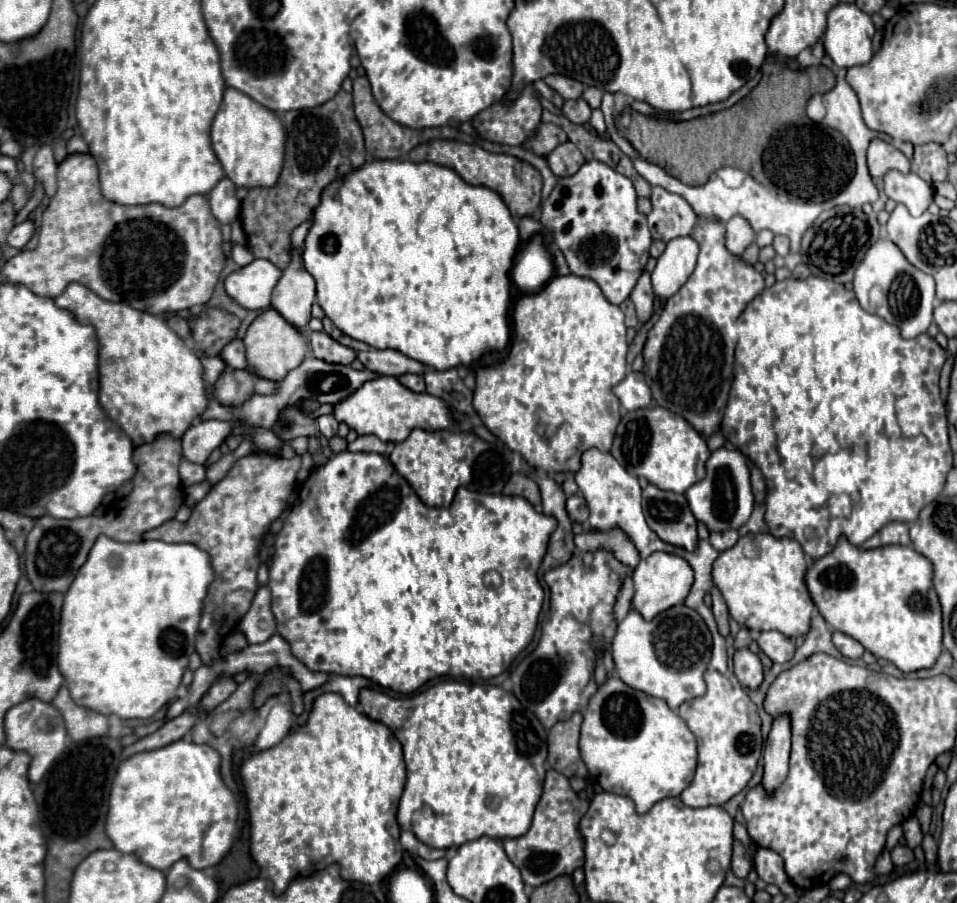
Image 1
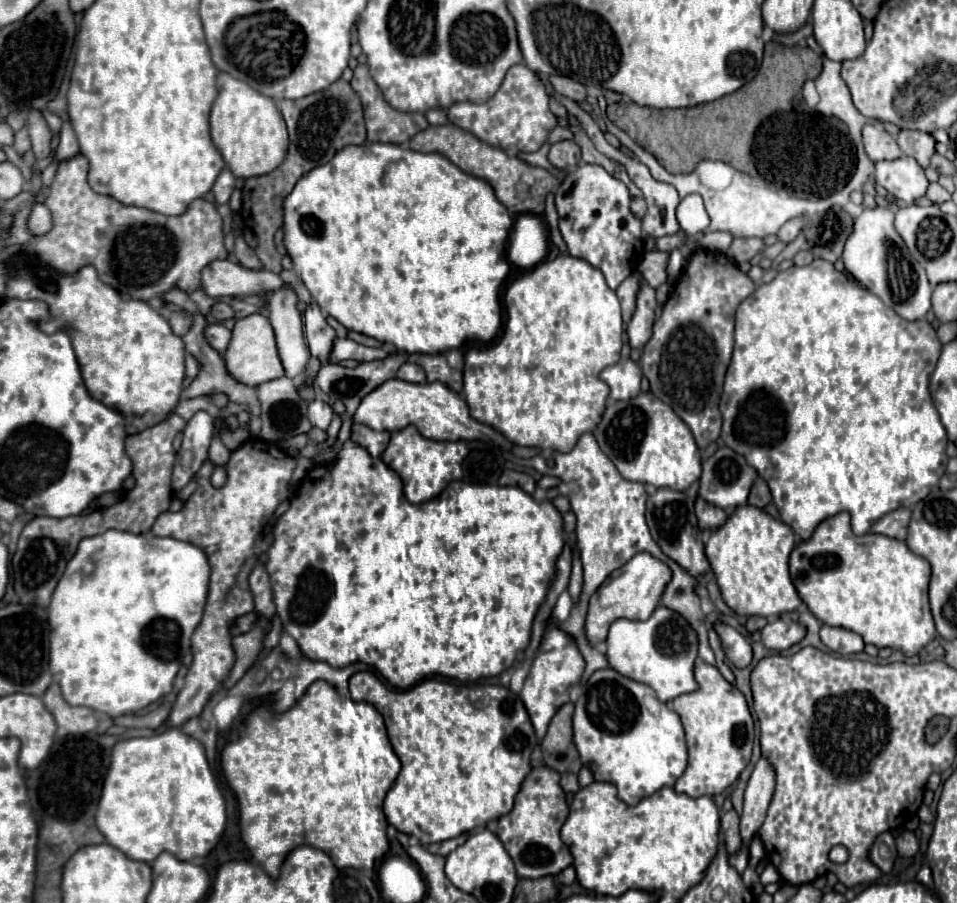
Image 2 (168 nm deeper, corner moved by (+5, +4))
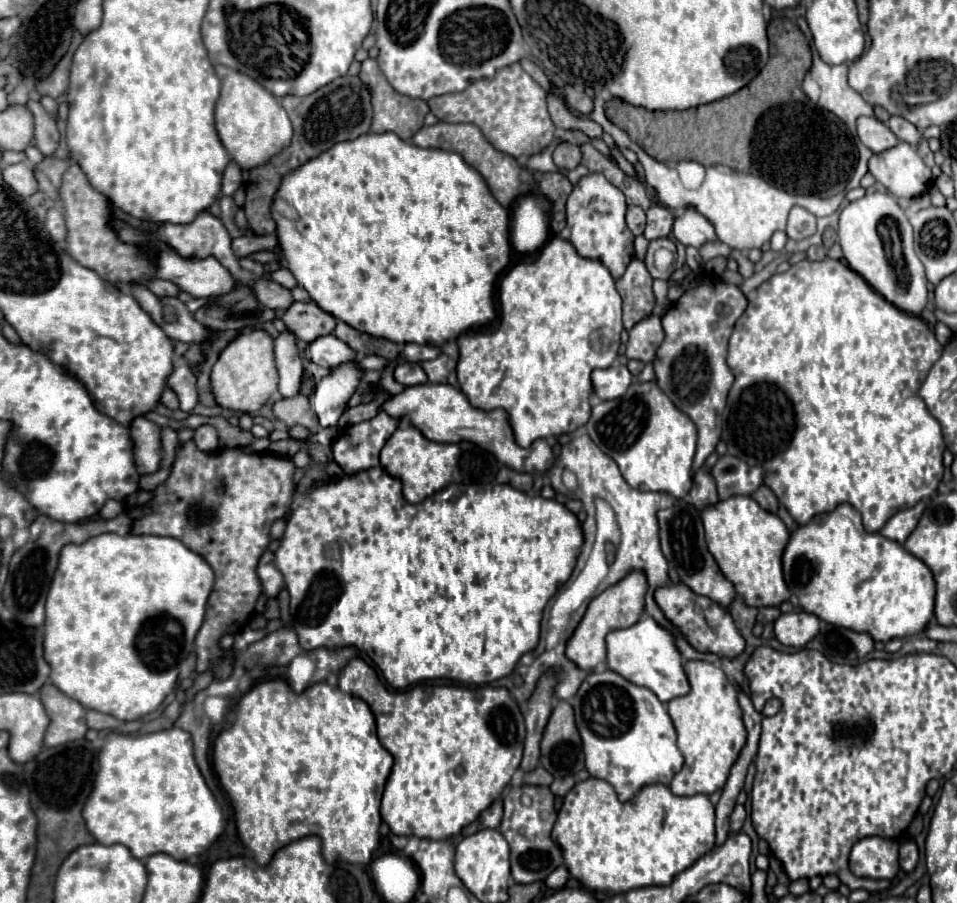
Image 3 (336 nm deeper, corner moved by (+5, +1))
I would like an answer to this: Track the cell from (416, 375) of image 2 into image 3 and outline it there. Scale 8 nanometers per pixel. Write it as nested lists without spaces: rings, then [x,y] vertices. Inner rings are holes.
[[[400,362],[394,368],[394,380],[404,384],[404,386],[416,386],[416,384],[426,384],[428,382],[426,372],[416,362]]]

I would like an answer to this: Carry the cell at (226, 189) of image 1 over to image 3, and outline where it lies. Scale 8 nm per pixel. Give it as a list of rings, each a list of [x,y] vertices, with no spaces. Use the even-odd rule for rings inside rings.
[[[230,162],[224,170],[224,178],[222,178],[222,194],[224,196],[232,196],[242,184],[242,170],[236,162]]]

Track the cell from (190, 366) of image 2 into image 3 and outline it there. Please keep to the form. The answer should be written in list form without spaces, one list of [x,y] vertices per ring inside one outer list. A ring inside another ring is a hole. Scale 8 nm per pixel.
[[[182,358],[174,360],[174,368],[166,378],[166,386],[172,388],[180,400],[180,410],[190,412],[198,404],[198,390],[196,390],[196,376],[190,372]]]

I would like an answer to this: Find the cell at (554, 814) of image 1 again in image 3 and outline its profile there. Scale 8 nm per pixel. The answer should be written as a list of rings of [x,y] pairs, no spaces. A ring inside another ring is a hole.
[[[512,786],[504,794],[504,818],[498,830],[510,842],[510,868],[512,878],[518,884],[532,884],[544,880],[564,862],[560,848],[550,838],[554,822],[554,794],[548,786]]]

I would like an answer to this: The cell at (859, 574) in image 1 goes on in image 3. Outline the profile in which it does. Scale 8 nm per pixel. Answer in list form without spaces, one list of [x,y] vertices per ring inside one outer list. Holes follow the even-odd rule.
[[[840,504],[832,512],[818,514],[808,524],[798,526],[784,548],[782,570],[786,586],[798,596],[806,612],[834,626],[868,632],[878,642],[920,634],[934,616],[934,578],[930,568],[906,552],[898,542],[878,532],[866,532],[858,510],[850,504]]]

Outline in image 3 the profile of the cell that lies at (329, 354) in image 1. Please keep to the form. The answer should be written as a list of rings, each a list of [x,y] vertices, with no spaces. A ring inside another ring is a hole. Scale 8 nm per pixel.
[[[294,302],[282,316],[282,322],[286,328],[296,334],[296,338],[304,342],[312,342],[318,336],[326,336],[334,330],[336,318],[328,312],[324,312],[320,306],[314,302]]]

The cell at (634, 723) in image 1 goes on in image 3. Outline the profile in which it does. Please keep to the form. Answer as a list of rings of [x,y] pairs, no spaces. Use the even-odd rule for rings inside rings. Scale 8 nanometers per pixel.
[[[612,670],[590,672],[572,698],[576,712],[576,726],[582,736],[586,770],[594,778],[610,782],[622,802],[628,802],[646,784],[670,784],[670,778],[682,768],[682,754],[676,744],[676,730],[666,712],[666,706],[648,688],[636,686]]]

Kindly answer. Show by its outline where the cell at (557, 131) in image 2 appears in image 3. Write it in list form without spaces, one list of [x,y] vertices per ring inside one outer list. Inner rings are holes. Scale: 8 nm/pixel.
[[[556,130],[556,136],[560,140],[566,140],[566,142],[572,142],[572,144],[578,144],[578,146],[590,142],[590,138],[580,130]]]

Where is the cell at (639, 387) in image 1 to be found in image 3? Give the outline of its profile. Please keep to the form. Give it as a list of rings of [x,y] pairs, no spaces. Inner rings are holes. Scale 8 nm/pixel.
[[[612,364],[610,368],[604,370],[594,370],[592,372],[592,386],[594,394],[600,400],[610,400],[610,398],[620,398],[632,382],[632,374],[628,372],[626,366],[622,364]]]

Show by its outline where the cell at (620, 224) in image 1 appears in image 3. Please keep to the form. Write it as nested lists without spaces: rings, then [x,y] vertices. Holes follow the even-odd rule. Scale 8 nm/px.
[[[588,174],[584,176],[572,190],[570,202],[566,204],[568,228],[570,228],[570,242],[584,258],[600,260],[618,280],[626,266],[634,256],[634,234],[628,230],[624,216],[626,216],[626,202],[624,194],[612,186],[602,174]]]

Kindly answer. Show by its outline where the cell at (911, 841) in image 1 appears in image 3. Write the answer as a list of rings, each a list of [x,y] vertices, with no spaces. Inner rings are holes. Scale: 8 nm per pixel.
[[[904,840],[900,842],[900,866],[906,874],[914,872],[918,862],[918,846],[914,840]]]

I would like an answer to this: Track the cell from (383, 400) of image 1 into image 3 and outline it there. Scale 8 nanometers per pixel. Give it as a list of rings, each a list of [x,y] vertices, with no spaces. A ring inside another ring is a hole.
[[[422,384],[408,386],[402,394],[392,396],[384,402],[382,410],[394,418],[410,420],[428,440],[434,442],[472,442],[482,444],[482,448],[494,454],[502,464],[518,470],[518,472],[548,472],[554,466],[554,452],[546,440],[534,442],[530,448],[522,448],[514,440],[514,432],[508,422],[508,414],[504,410],[484,412],[470,406],[468,398],[462,390],[446,384]]]

